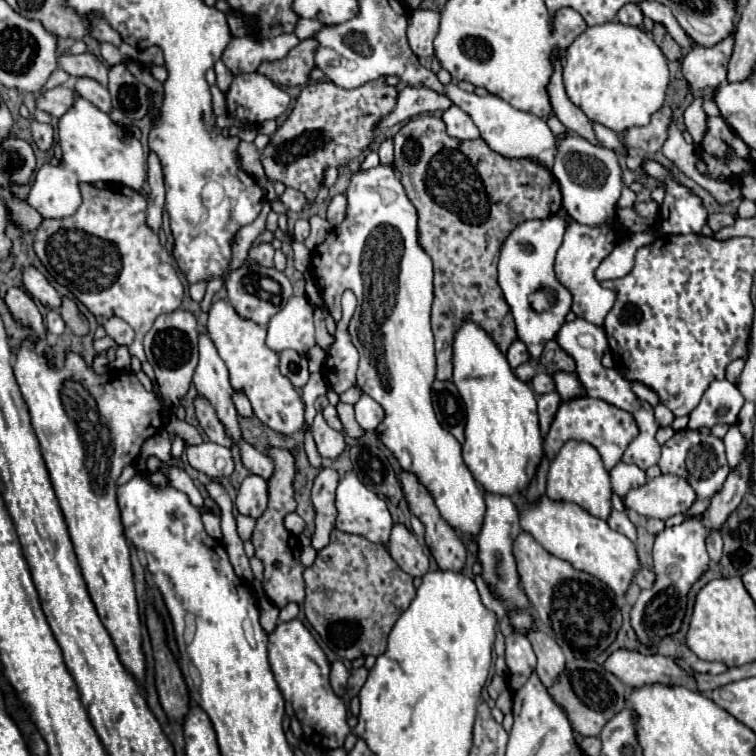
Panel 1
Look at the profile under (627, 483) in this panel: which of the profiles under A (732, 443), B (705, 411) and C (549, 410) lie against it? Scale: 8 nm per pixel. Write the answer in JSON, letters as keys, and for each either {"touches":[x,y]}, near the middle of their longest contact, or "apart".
{"A":"apart","B":"apart","C":"apart"}

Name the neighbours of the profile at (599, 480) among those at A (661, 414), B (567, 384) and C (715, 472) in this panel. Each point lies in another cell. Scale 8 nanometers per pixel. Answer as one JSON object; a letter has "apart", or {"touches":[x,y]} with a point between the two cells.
{"A":"apart","B":"apart","C":"apart"}

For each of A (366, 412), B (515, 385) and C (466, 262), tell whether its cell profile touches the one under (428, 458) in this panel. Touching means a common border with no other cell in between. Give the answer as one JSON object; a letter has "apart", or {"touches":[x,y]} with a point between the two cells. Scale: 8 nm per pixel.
{"A":{"touches":[380,405]},"B":{"touches":[470,470]},"C":{"touches":[431,262]}}

